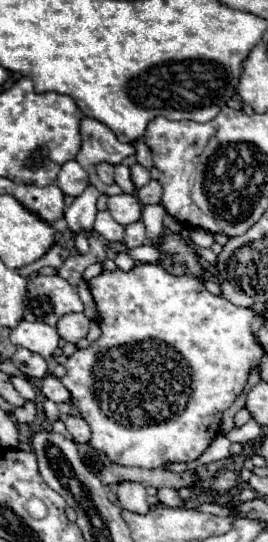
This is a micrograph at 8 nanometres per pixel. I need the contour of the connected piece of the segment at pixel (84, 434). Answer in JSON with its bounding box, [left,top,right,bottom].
[64,416,90,442]

